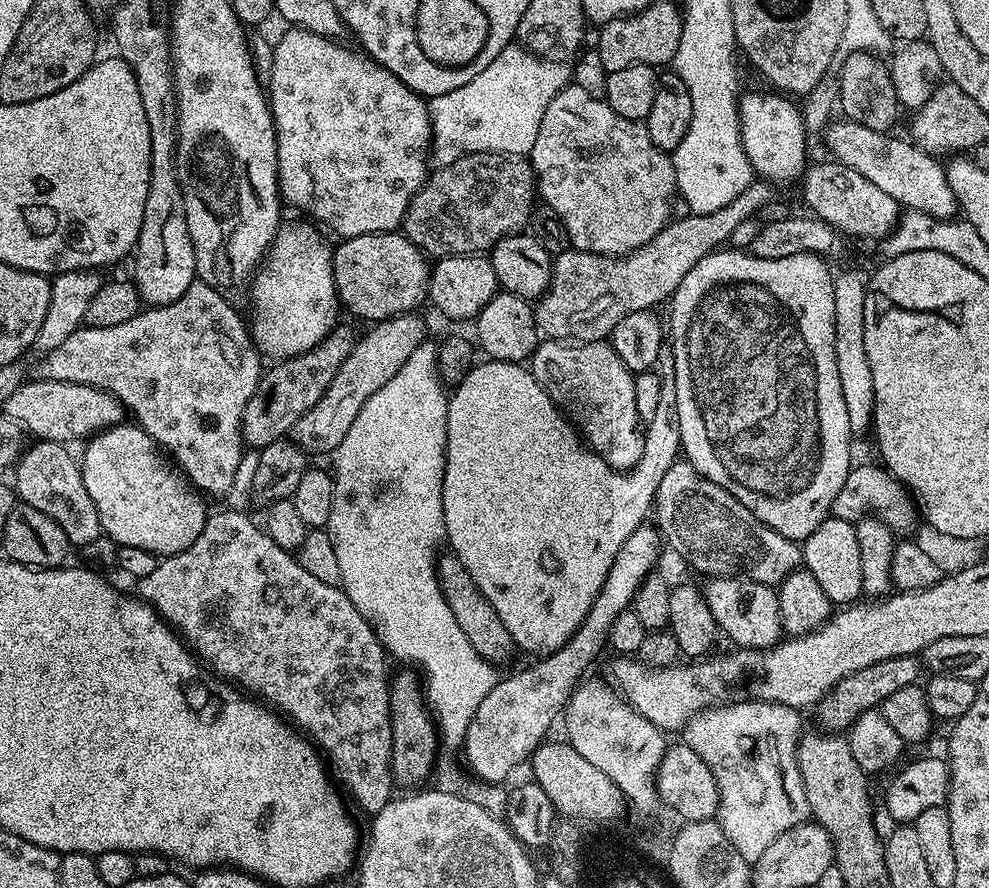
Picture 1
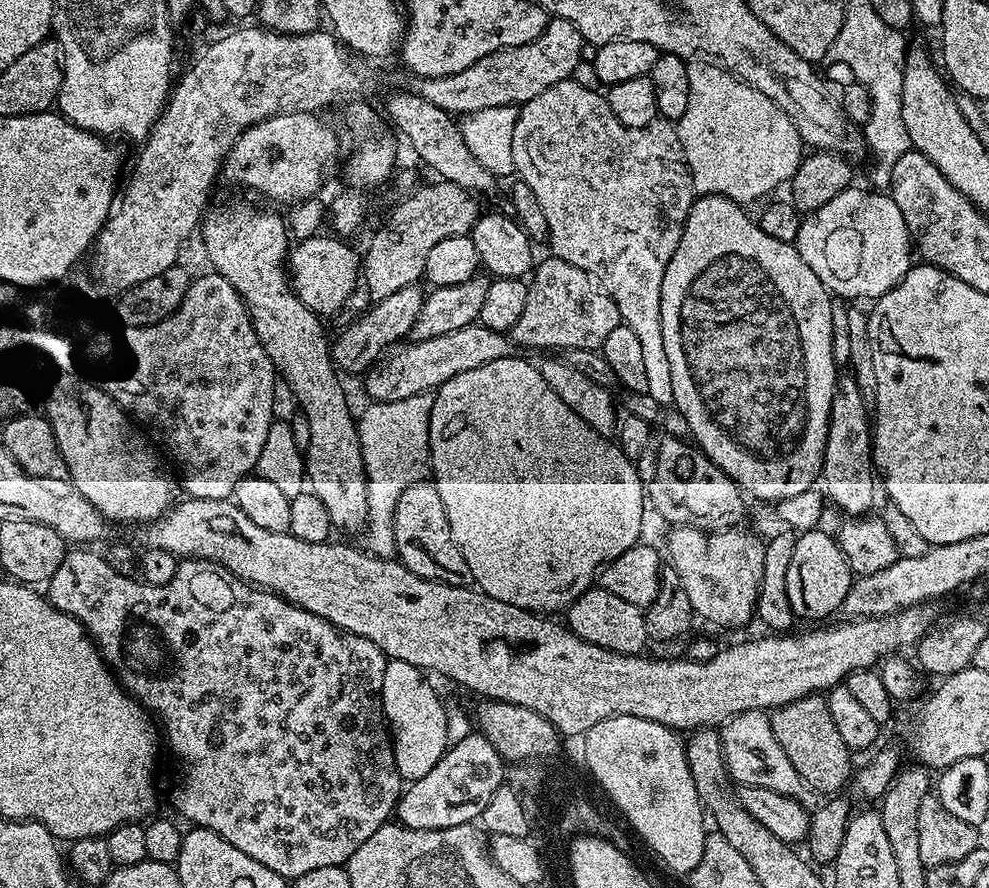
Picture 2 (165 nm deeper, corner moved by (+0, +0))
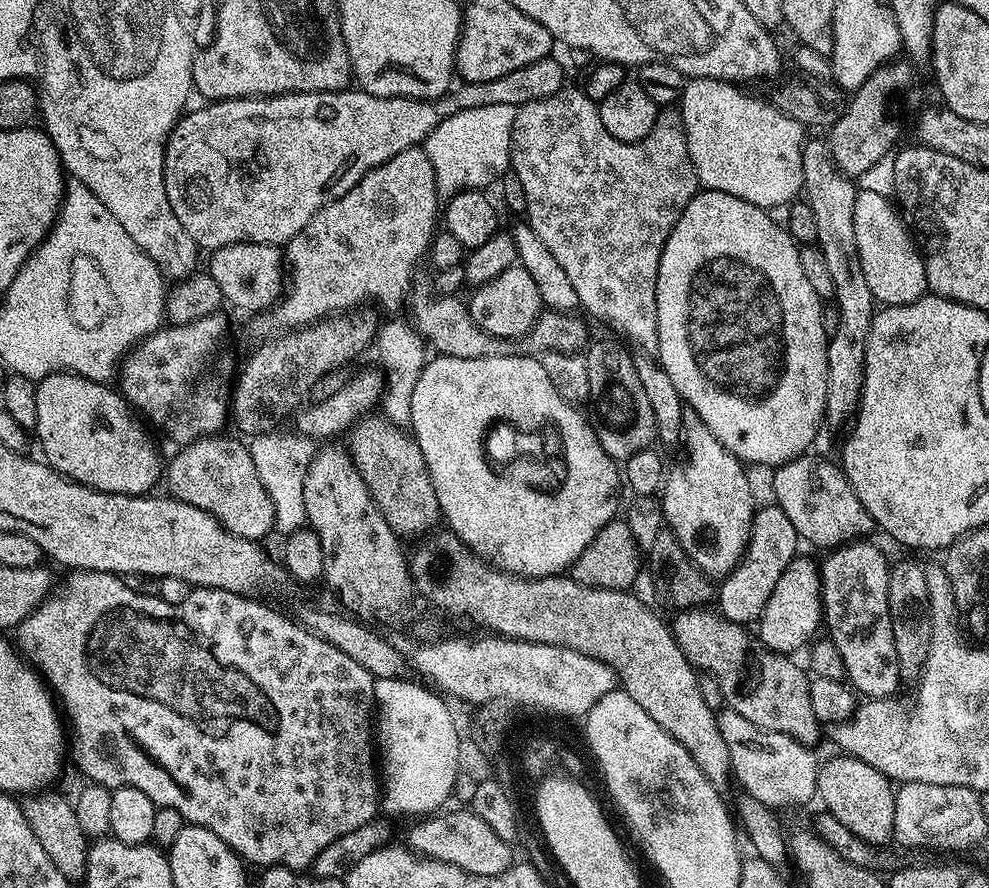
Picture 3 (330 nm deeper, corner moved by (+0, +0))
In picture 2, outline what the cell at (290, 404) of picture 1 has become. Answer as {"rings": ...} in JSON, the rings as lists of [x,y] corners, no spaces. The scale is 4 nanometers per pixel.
{"rings":[[[415,283],[402,286],[402,290],[394,290],[390,298],[375,301],[369,312],[362,313],[353,324],[346,325],[337,334],[336,340],[334,336],[330,344],[330,355],[337,369],[367,373],[389,349],[399,345],[411,333],[414,322],[418,322],[418,314],[422,314],[426,292],[420,287],[419,283]]]}

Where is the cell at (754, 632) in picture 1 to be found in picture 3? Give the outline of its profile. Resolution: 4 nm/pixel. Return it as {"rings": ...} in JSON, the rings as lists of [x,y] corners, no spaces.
{"rings":[[[688,410],[683,414],[684,427],[682,429],[682,449],[684,448],[684,464],[667,473],[662,485],[662,495],[658,503],[664,509],[664,523],[678,538],[682,550],[697,564],[705,576],[709,578],[723,578],[733,572],[736,563],[744,557],[744,551],[750,538],[750,526],[754,515],[752,504],[752,484],[748,481],[745,465],[706,430],[702,418]]]}

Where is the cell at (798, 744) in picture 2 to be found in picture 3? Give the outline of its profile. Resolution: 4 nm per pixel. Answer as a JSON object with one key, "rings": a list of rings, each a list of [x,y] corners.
{"rings":[[[707,607],[686,608],[675,613],[670,620],[672,636],[678,642],[682,654],[689,660],[693,668],[710,675],[718,682],[718,690],[722,690],[722,698],[727,707],[733,708],[746,722],[754,722],[762,730],[774,730],[794,738],[799,744],[816,746],[820,740],[821,720],[814,718],[814,709],[810,706],[809,673],[795,664],[791,655],[782,652],[771,652],[769,648],[755,646],[754,636],[743,624],[731,624],[719,611],[707,612]]]}

